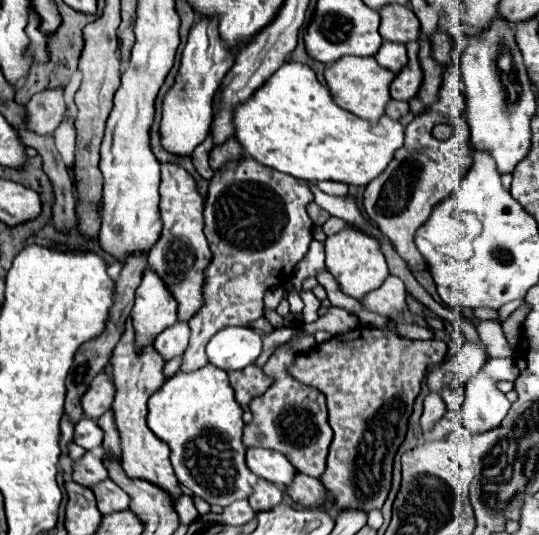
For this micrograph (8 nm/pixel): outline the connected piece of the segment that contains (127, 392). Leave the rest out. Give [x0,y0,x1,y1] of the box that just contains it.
[110,320,182,504]

